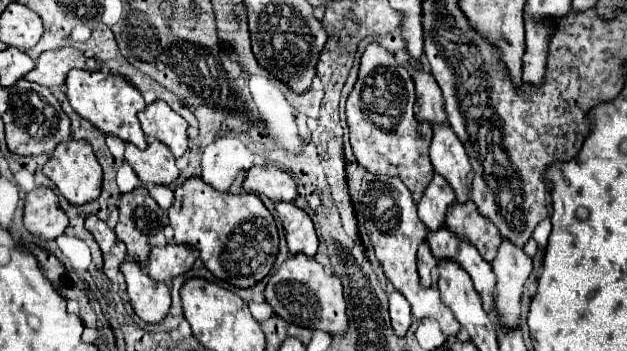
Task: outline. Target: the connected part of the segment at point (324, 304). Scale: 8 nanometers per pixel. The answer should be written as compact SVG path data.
M300 254L290 256L270 278L266 286L266 300L282 320L292 322L296 326L322 330L328 334L344 334L348 330L342 282L338 280L338 276L328 274L314 258Z

